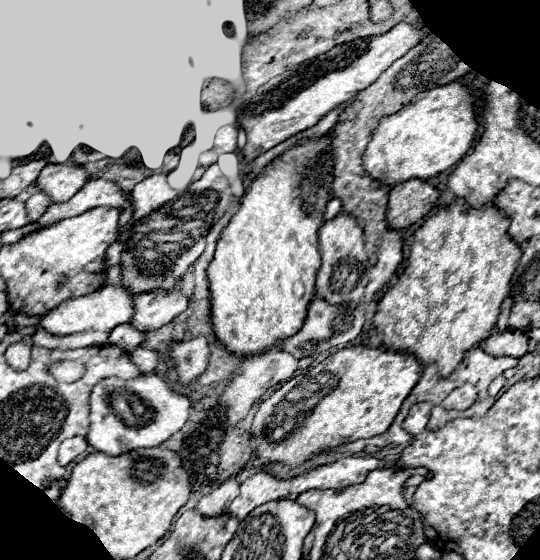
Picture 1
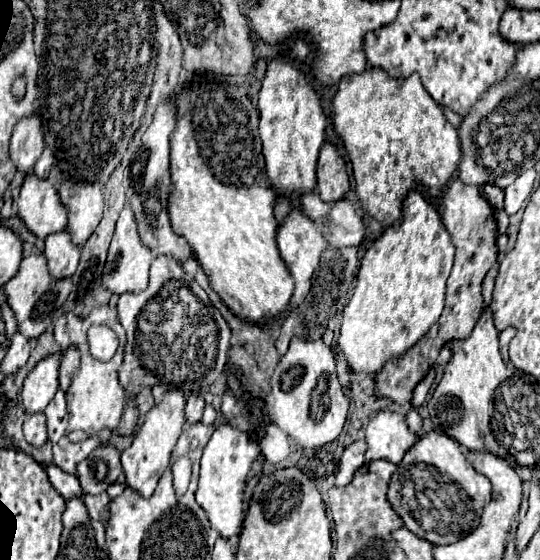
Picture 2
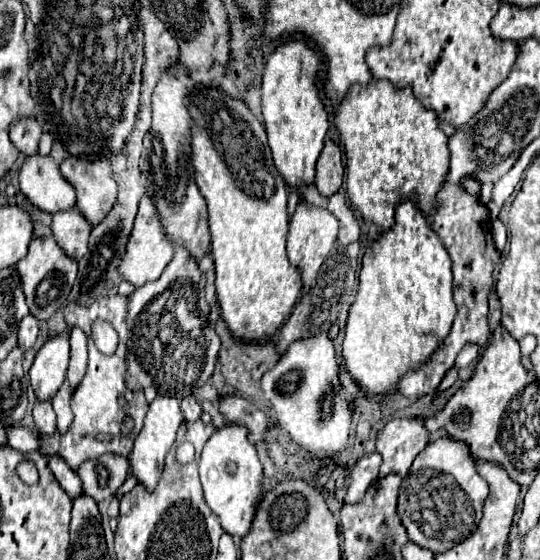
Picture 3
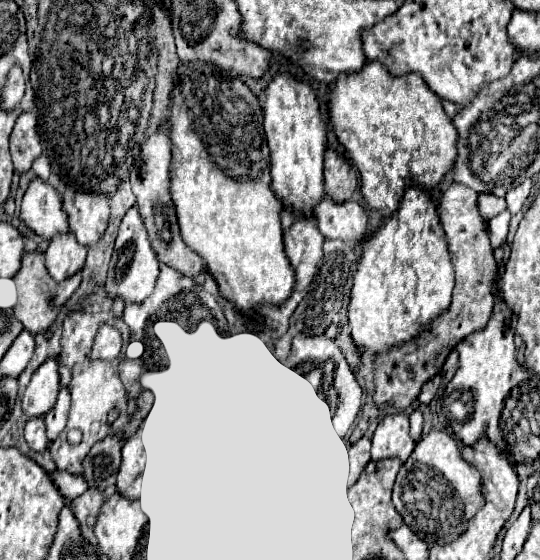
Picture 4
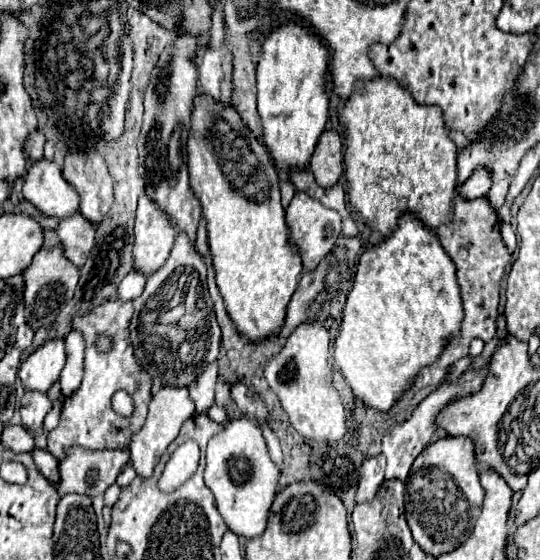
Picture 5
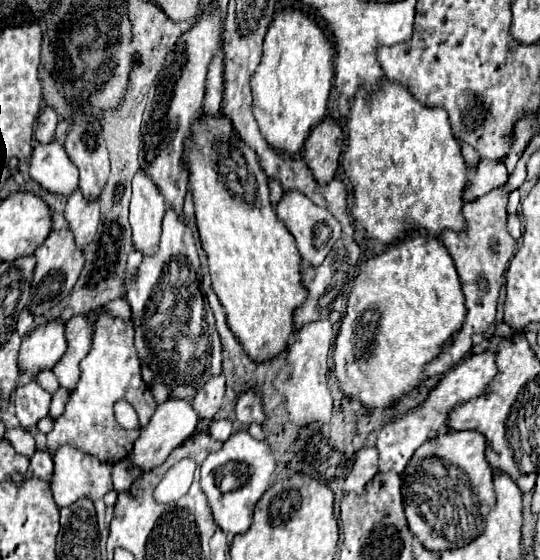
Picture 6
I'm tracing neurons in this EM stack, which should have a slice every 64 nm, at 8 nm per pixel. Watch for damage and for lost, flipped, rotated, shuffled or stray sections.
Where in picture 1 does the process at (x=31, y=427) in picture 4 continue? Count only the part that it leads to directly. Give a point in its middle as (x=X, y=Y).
(x=6, y=215)

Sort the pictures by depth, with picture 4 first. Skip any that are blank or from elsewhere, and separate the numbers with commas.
4, 2, 3, 5, 6, 1

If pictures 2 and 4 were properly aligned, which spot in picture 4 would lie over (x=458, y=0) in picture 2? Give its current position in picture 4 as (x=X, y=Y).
(x=465, y=0)

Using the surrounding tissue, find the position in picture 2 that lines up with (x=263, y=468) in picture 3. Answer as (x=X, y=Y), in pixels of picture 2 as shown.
(x=260, y=461)

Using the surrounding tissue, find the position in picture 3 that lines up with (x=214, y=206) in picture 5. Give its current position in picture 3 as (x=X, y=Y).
(x=223, y=208)

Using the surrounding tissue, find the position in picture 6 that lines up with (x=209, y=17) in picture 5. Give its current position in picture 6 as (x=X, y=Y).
(x=217, y=19)

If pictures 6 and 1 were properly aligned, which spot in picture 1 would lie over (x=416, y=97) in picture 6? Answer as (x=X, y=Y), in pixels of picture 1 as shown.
(x=509, y=225)

